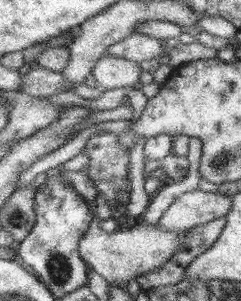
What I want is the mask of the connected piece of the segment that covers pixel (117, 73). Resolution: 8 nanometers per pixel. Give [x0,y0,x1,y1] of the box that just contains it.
[94,54,141,90]

